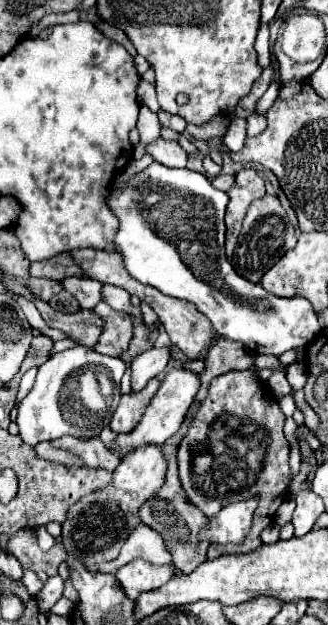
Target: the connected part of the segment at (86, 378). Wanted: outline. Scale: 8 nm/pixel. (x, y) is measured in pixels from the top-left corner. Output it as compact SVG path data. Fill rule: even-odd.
M83 344L53 354L43 366L39 366L33 388L17 408L17 426L23 442L35 446L67 434L75 438L99 436L101 430L109 426L115 404L121 400L121 378L125 368L127 366L121 358L103 356Z

